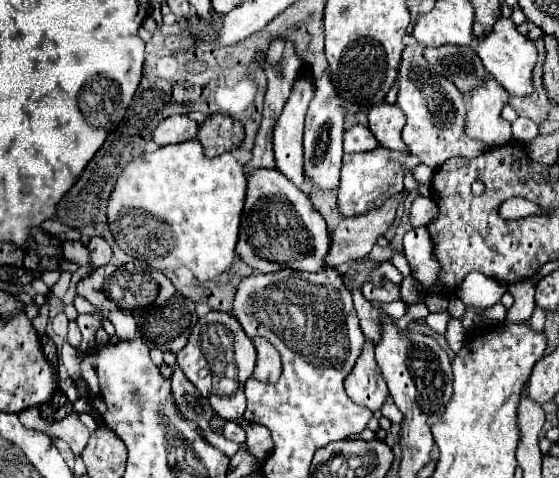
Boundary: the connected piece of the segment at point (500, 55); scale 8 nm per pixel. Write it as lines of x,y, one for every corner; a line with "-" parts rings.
500,17
494,25
494,29
484,35
476,47
474,47
476,55
482,59
486,71
510,93
510,95
518,95
524,97
532,91
532,67
536,63
536,47
532,41
528,41
524,35
520,35
516,31
516,25
512,23
512,19

